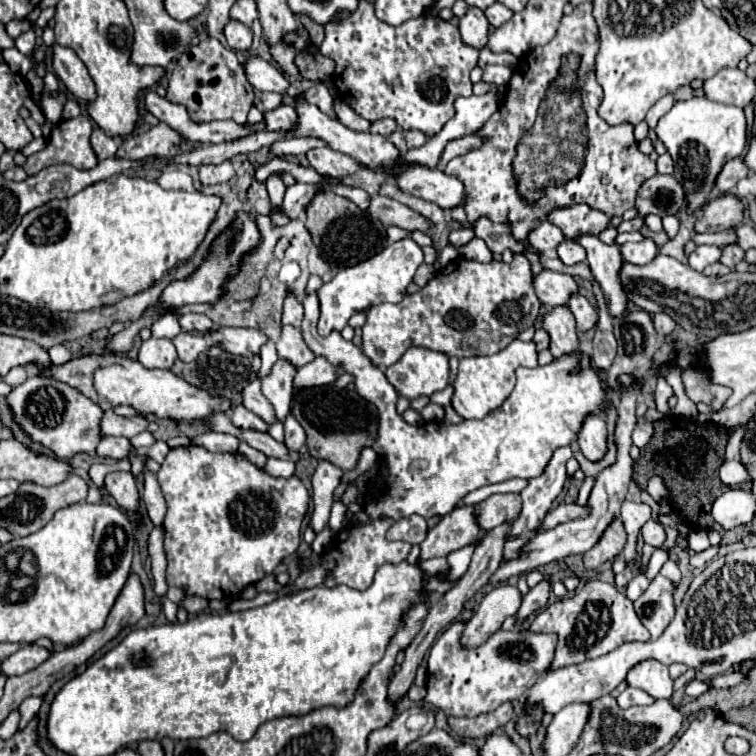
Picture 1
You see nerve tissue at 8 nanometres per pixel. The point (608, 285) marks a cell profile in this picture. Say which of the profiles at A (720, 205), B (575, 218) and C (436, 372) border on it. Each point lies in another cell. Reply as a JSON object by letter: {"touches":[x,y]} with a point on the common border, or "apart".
{"A":"apart","B":{"touches":[586,234]},"C":"apart"}

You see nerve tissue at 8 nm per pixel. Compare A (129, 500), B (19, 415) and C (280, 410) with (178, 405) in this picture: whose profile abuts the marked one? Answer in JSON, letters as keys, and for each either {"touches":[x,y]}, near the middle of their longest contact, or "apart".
{"A":"apart","B":{"touches":[75,389]},"C":"apart"}

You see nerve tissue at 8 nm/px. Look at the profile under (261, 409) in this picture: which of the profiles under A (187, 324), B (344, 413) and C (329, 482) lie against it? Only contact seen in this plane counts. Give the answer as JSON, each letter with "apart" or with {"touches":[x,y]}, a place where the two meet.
{"A":"apart","B":"apart","C":"apart"}

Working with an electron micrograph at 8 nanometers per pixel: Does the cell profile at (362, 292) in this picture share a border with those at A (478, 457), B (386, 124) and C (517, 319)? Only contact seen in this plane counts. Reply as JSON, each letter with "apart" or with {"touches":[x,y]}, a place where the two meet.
{"A":{"touches":[318,320]},"B":"apart","C":{"touches":[387,302]}}

